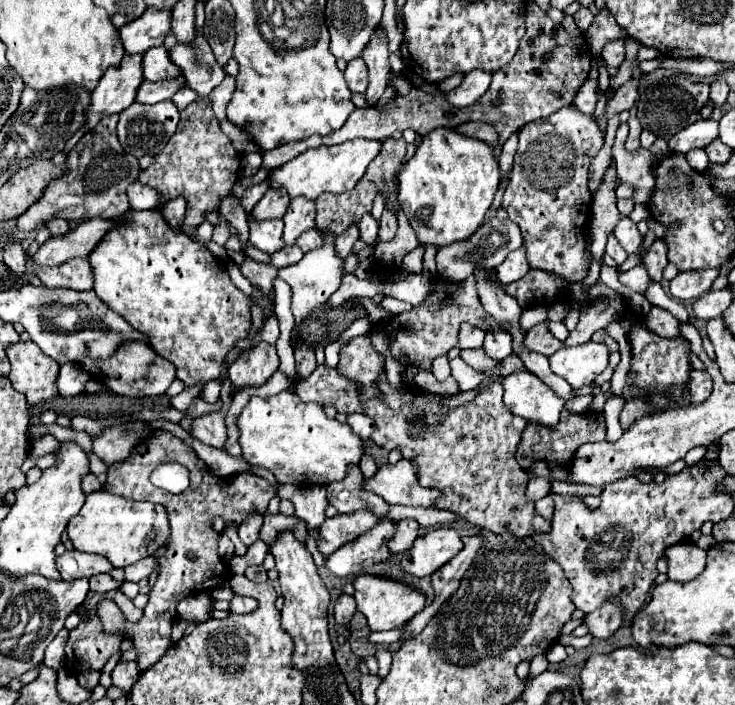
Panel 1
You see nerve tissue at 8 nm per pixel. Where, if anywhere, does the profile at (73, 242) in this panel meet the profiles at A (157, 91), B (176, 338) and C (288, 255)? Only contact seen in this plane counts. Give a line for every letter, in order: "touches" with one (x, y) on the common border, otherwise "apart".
A: apart
B: touches (103, 237)
C: apart

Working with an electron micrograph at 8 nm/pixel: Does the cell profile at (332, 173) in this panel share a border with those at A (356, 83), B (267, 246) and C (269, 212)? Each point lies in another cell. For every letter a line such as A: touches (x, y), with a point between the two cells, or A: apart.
A: apart
B: apart
C: touches (282, 188)

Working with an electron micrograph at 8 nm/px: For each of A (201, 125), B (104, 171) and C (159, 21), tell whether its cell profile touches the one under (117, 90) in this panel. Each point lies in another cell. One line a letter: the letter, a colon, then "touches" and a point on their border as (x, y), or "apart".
A: apart
B: touches (101, 119)
C: touches (134, 54)

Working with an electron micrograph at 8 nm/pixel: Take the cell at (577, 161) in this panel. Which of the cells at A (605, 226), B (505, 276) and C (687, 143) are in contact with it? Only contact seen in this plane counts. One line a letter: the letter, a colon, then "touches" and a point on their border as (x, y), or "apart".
A: touches (590, 208)
B: touches (526, 258)
C: apart

